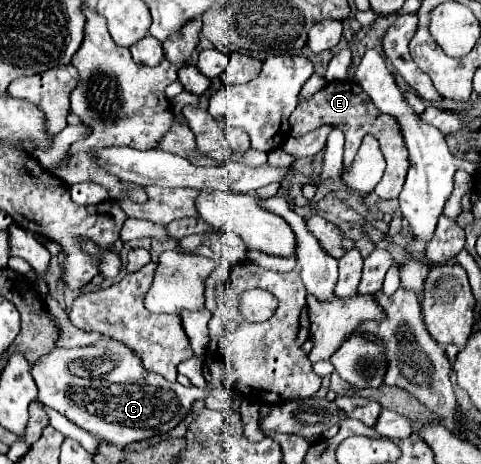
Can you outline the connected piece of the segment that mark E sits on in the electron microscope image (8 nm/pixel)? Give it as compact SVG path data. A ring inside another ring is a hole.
M349 80L347 82L327 82L309 100L299 100L299 106L293 110L293 114L289 118L289 124L291 124L293 136L303 136L303 134L307 134L307 132L311 132L323 124L339 126L345 134L345 160L343 160L345 168L349 168L353 164L353 156L355 156L363 136L375 134L375 138L381 142L381 150L383 150L383 156L387 160L385 174L383 174L381 182L375 186L375 194L383 200L399 196L399 192L403 188L403 180L405 180L407 170L409 170L407 148L405 148L405 138L401 134L401 124L397 122L395 116L379 112L379 108L373 104L373 100L369 100L369 96L365 96L365 92L361 90L359 84L349 82Z

